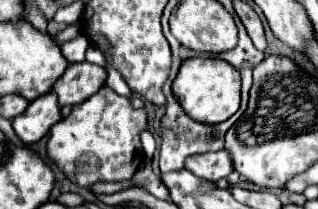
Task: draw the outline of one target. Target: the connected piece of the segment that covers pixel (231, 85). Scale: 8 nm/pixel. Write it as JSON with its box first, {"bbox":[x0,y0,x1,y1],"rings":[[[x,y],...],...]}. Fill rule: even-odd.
{"bbox":[172,58,240,124],"rings":[[[188,58],[172,82],[172,94],[192,120],[218,124],[228,120],[240,106],[240,74],[234,66],[218,58]]]}

